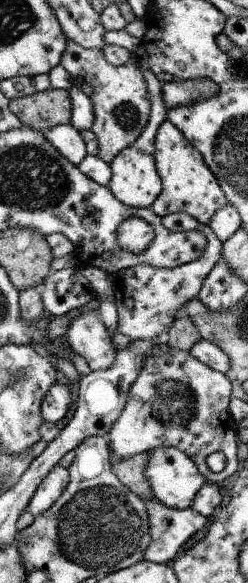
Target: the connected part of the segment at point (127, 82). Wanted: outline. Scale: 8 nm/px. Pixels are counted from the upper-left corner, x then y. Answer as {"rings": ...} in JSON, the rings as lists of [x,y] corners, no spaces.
{"rings":[[[75,41],[68,42],[60,64],[69,74],[72,84],[89,96],[95,112],[91,131],[98,141],[98,156],[110,164],[125,148],[140,139],[151,119],[152,102],[144,73],[135,61],[117,67],[109,64],[101,50],[83,48]]]}

